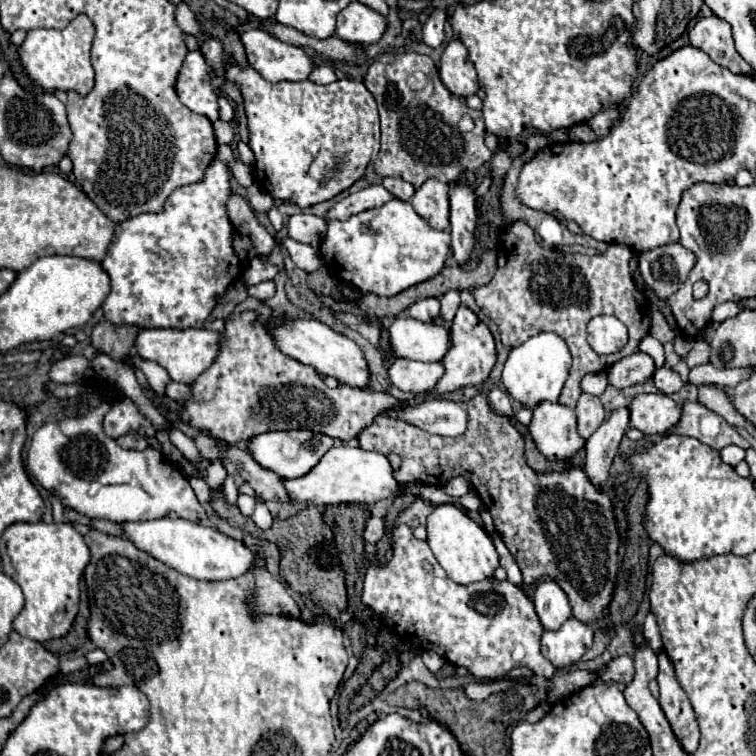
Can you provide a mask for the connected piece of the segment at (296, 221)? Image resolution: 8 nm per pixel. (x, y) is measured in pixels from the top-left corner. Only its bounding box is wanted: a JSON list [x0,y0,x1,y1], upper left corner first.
[288,213,326,251]

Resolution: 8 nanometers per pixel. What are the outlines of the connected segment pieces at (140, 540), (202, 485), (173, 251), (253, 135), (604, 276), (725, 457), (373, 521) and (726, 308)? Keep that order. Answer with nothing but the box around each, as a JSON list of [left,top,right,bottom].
[[124,519,256,581],[190,477,210,505],[102,159,240,329],[200,37,380,209],[474,221,650,407],[720,445,744,465],[364,515,384,543],[712,303,740,323]]

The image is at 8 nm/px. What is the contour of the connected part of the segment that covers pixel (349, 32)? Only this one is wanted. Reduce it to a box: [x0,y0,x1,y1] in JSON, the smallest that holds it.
[336,1,386,45]

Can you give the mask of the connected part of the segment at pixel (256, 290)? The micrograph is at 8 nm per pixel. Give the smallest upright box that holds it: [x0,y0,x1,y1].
[246,281,276,301]

